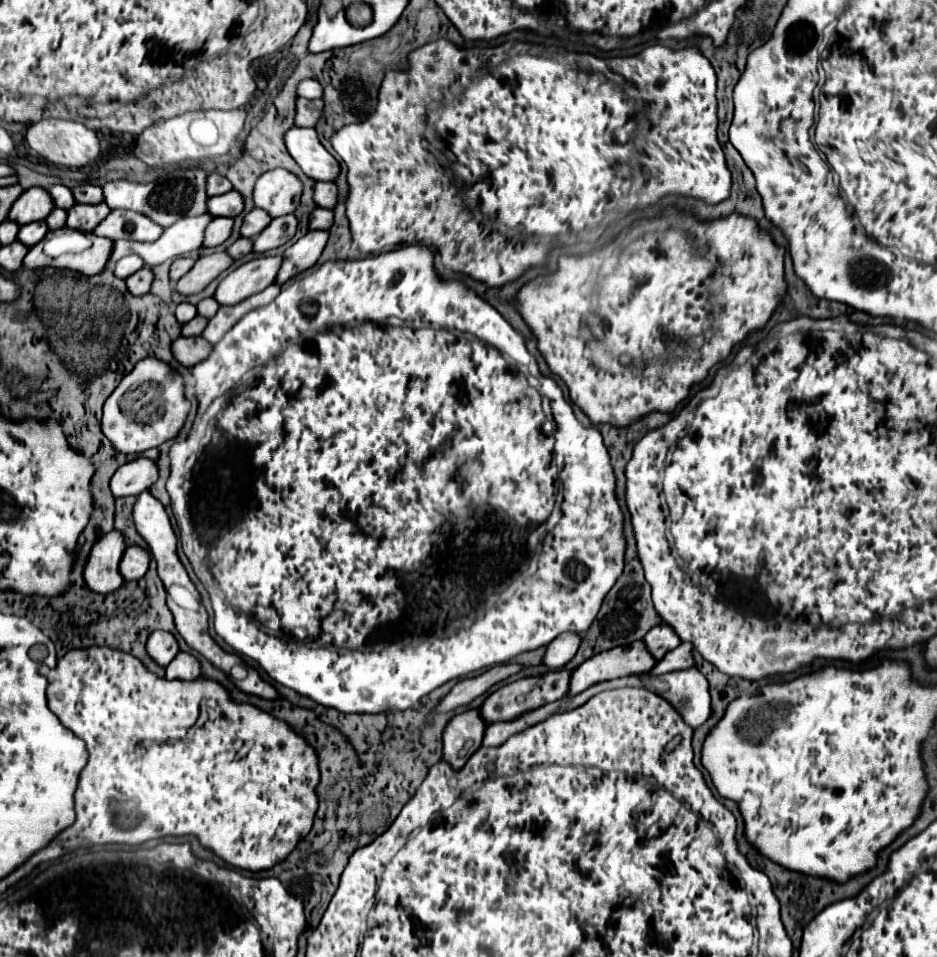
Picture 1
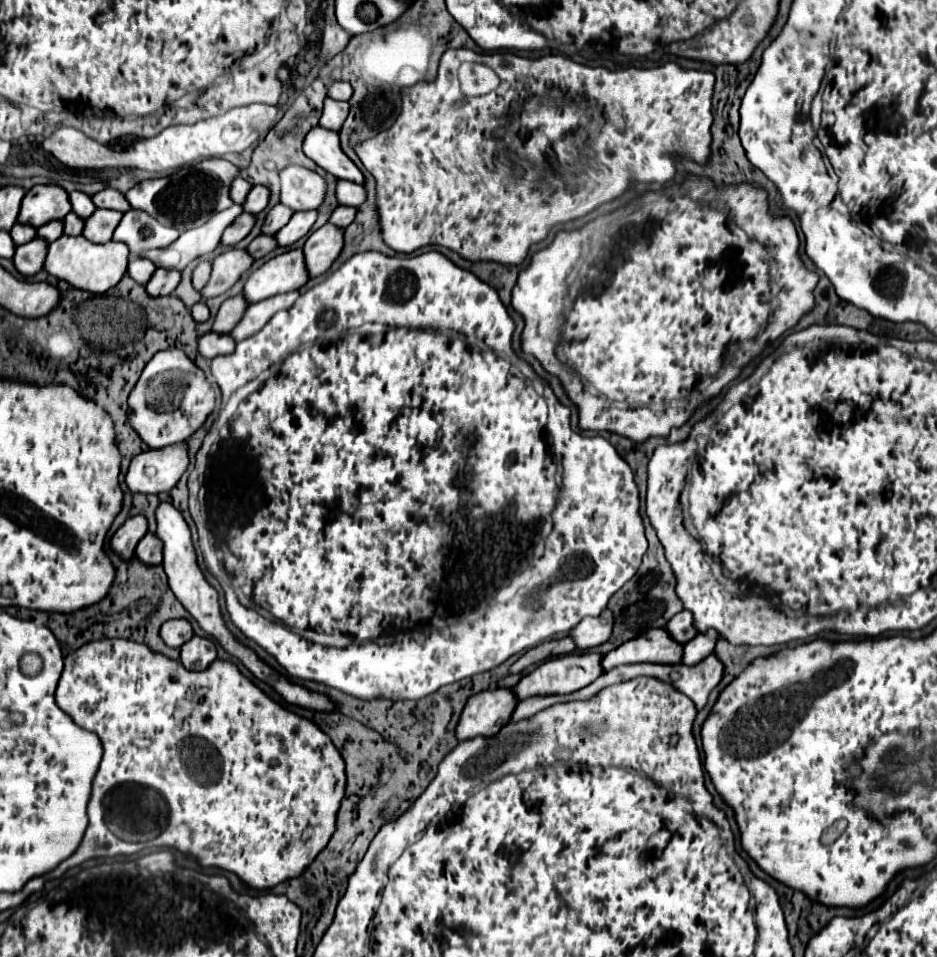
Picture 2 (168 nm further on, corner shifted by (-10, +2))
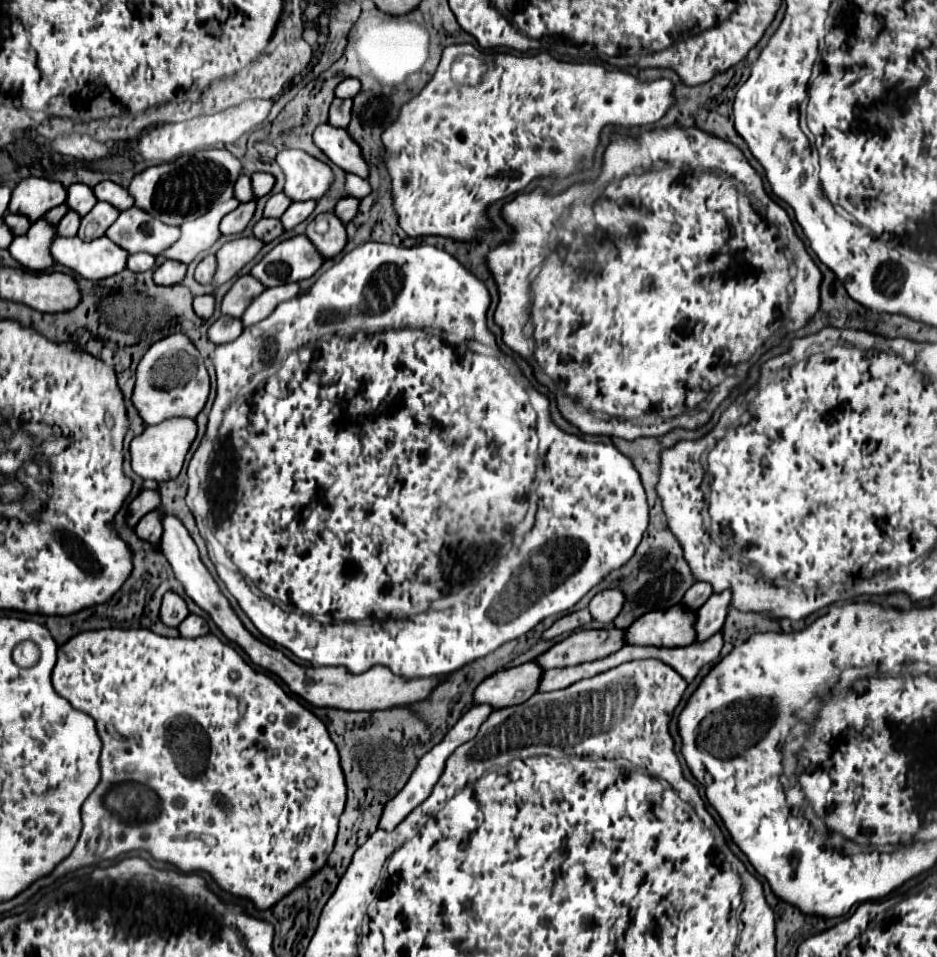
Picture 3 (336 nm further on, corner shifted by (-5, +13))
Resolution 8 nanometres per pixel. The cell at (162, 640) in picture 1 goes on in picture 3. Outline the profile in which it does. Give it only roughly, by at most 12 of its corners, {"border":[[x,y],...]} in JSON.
{"border":[[164,594],[160,618],[178,626],[190,612],[182,596]]}

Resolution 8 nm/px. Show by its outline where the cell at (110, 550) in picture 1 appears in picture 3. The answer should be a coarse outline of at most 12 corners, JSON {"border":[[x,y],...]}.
{"border":[[142,490],[130,504],[128,524],[160,506],[158,490]]}

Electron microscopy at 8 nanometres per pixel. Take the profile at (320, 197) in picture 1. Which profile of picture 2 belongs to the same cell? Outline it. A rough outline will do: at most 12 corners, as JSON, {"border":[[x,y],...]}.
{"border":[[339,179],[337,201],[359,207],[365,187]]}

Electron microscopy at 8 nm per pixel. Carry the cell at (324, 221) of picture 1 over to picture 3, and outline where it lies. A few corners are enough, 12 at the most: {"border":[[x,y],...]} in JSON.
{"border":[[346,196],[336,204],[336,216],[346,224],[358,212],[360,200]]}

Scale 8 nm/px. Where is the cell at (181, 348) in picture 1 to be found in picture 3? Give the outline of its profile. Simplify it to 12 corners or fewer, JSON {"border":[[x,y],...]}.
{"border":[[220,316],[208,330],[214,344],[226,344],[242,334],[240,318]]}

